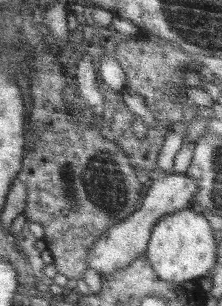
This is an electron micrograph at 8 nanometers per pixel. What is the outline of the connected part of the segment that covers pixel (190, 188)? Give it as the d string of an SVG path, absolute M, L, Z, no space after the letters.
M173 171L170 174L159 173L156 175L147 185L144 205L140 205L141 209L135 215L128 217L126 221L120 222L107 230L100 237L99 242L95 244L95 247L88 251L87 267L95 269L100 275L104 275L130 266L132 261L136 260L136 257L146 253L156 222L166 215L171 215L190 206L196 191L198 191L198 182L192 180L186 172Z

